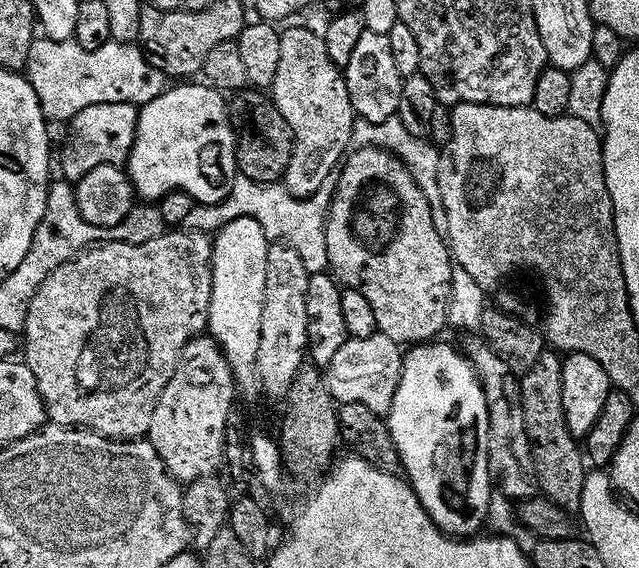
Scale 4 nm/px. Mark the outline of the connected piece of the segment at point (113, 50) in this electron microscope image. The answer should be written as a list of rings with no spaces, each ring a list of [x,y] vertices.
[[[37,37],[30,49],[26,78],[38,95],[42,113],[53,124],[67,124],[82,109],[90,109],[90,105],[132,103],[141,109],[166,90],[166,76],[150,65],[139,46],[115,41],[97,51],[87,51],[75,39],[54,41]]]

